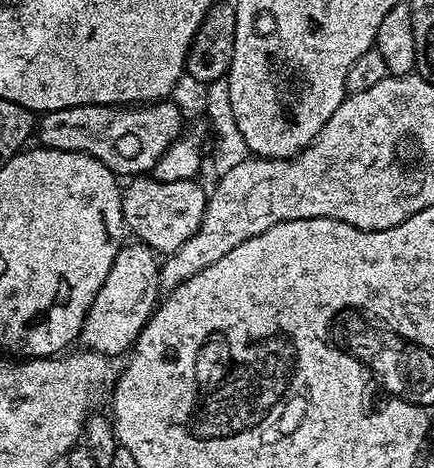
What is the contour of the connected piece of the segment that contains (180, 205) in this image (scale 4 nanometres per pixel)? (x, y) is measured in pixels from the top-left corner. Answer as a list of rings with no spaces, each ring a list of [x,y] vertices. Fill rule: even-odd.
[[[141,175],[130,180],[124,186],[121,195],[121,206],[125,223],[130,234],[138,242],[148,245],[161,255],[168,255],[183,247],[203,223],[207,189],[200,185],[200,180],[176,181],[167,183],[158,181],[152,175]],[[129,185],[129,186],[128,186]]]

